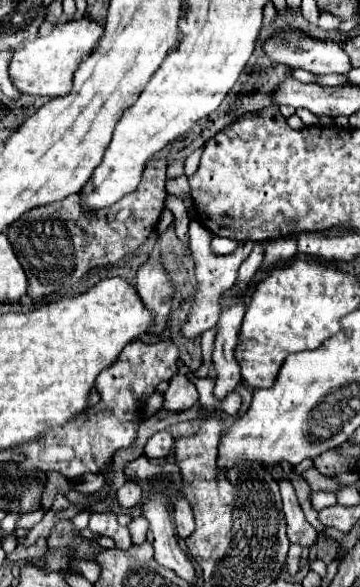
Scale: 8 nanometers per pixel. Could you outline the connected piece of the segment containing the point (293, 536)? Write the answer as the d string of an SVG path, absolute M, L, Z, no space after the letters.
M281 481L281 497L283 497L283 513L285 513L285 521L287 521L287 535L291 543L297 543L301 547L313 547L317 543L319 533L305 521L303 511L297 503L295 497L295 489L289 481Z

